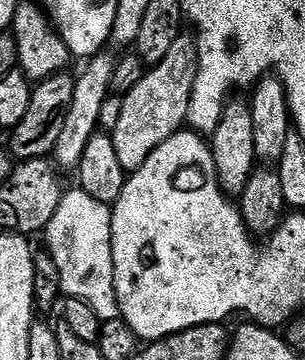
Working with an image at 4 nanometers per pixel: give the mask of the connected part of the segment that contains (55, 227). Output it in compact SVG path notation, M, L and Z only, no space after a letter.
M81 189L74 190L64 194L61 205L57 205L57 213L46 220L47 247L51 250L51 259L55 262L55 271L59 274L64 296L82 297L100 317L107 317L117 307L112 298L115 293L111 252L112 208L89 197L89 193Z

